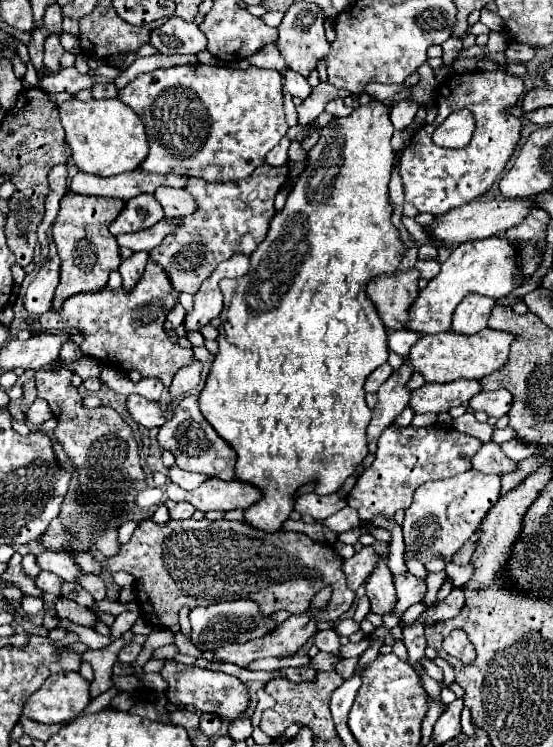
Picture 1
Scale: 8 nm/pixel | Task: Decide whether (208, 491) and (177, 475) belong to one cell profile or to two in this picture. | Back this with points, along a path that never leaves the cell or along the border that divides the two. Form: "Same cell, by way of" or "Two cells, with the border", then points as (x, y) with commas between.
Two cells, with the border (169, 482), (175, 483), (183, 488), (183, 490), (191, 492), (197, 490), (203, 482), (212, 477)

